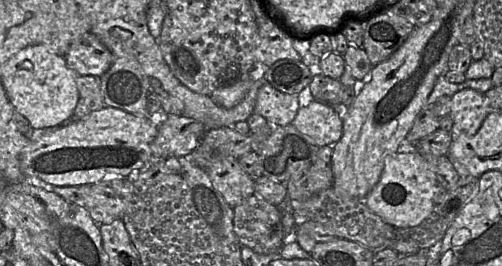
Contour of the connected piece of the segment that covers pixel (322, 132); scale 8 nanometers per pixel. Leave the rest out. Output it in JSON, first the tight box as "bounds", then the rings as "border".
{"bounds":[291,100,343,148],"border":[[[316,100],[300,107],[291,125],[319,148],[336,144],[343,133],[343,120],[336,109]]]}

